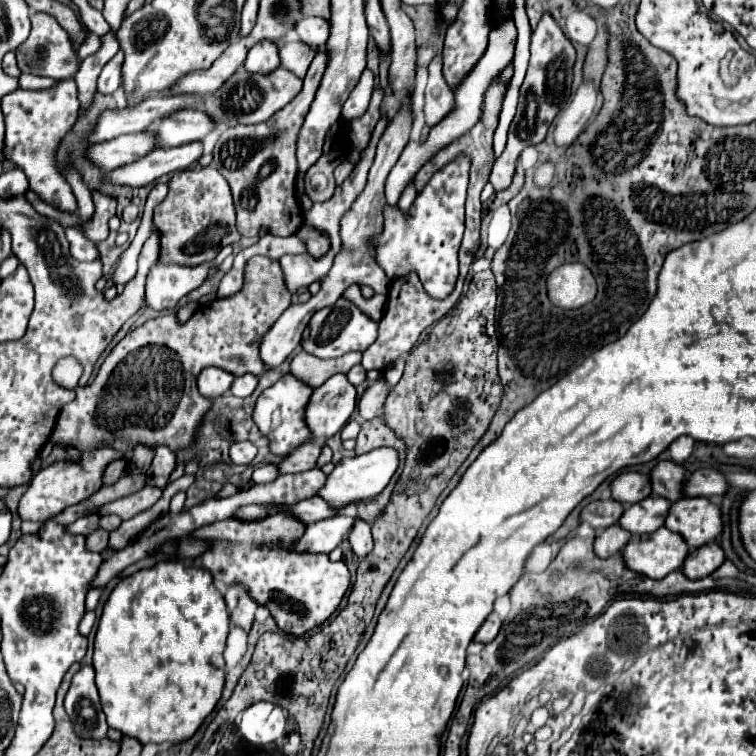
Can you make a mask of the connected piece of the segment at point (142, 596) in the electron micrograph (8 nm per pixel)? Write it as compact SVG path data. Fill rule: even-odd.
M158 561L154 567L142 569L126 579L122 579L114 591L110 593L108 601L104 603L102 609L102 617L98 621L98 631L96 631L96 639L94 639L94 669L96 669L96 687L100 691L100 701L102 701L102 711L106 715L108 727L118 729L120 733L138 739L142 745L146 743L164 743L164 741L184 741L190 739L196 729L202 725L202 721L212 713L212 709L216 707L220 695L222 695L222 687L224 687L224 647L229 633L229 613L224 597L216 591L216 587L212 585L212 575L208 569L204 567L196 567L196 565L182 565L182 561Z

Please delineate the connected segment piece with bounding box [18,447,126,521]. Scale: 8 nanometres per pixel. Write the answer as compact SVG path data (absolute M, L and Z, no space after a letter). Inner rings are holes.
M98 447L90 451L80 451L82 461L74 465L74 461L54 461L46 469L42 469L28 485L28 491L22 495L18 503L18 513L22 521L46 521L48 517L56 515L58 511L64 511L64 507L76 505L84 499L88 499L92 493L96 493L102 485L102 469L110 465L110 461L126 459L126 453L110 449L110 447Z

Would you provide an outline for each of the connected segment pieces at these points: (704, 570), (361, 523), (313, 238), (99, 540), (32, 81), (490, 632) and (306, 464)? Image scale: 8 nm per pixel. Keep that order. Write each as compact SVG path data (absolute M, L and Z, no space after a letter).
M708 543L694 549L684 561L684 575L692 579L702 579L714 573L724 563L724 551L718 543Z
M358 519L358 521L354 523L354 529L350 529L348 541L350 541L352 551L354 551L358 557L368 555L370 549L372 549L372 533L370 533L370 525L368 525L364 519Z
M302 225L296 233L300 237L300 241L306 245L306 251L314 257L322 257L328 249L330 249L330 241L326 235L318 233L316 229L310 229L308 225Z
M98 529L98 531L90 533L90 535L86 535L86 539L88 539L88 541L86 541L86 549L94 551L94 553L104 551L106 545L108 545L108 533L102 531L102 529Z
M20 75L18 77L18 85L22 87L22 89L48 89L48 87L52 87L56 81L54 79L48 79L48 77L38 77L38 75Z
M490 613L488 619L484 621L484 625L480 627L480 631L474 635L474 641L478 641L478 643L490 643L498 635L500 625L502 625L500 617L496 613Z
M302 443L298 451L294 449L294 453L290 453L290 457L284 457L278 463L278 473L280 475L300 473L300 471L308 471L308 469L316 467L320 449L322 449L320 443Z

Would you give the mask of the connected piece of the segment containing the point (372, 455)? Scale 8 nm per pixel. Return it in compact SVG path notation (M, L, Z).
M380 447L358 457L344 457L334 465L332 473L328 475L326 485L320 489L320 497L338 511L346 505L352 505L354 501L372 499L382 493L382 489L388 485L390 477L394 475L396 467L398 467L398 453L390 447Z

